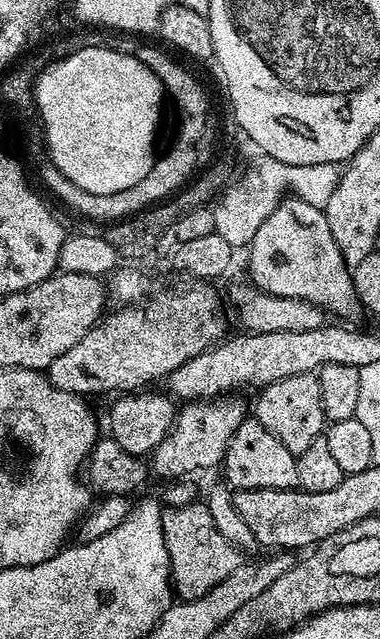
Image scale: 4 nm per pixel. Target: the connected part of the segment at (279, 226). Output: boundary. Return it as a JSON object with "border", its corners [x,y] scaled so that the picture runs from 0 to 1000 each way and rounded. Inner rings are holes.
{"border":[[[753,307],[739,318],[682,352],[682,360],[658,376],[650,387],[655,396],[655,429],[663,446],[679,454],[700,454],[724,463],[755,463],[808,469],[842,479],[868,493],[889,491],[889,499],[929,501],[939,490],[953,490],[955,480],[934,457],[934,444],[924,418],[903,407],[892,394],[892,382],[882,382],[882,369],[871,369],[871,351],[861,351],[853,327],[821,324],[800,313],[774,307]]]}

